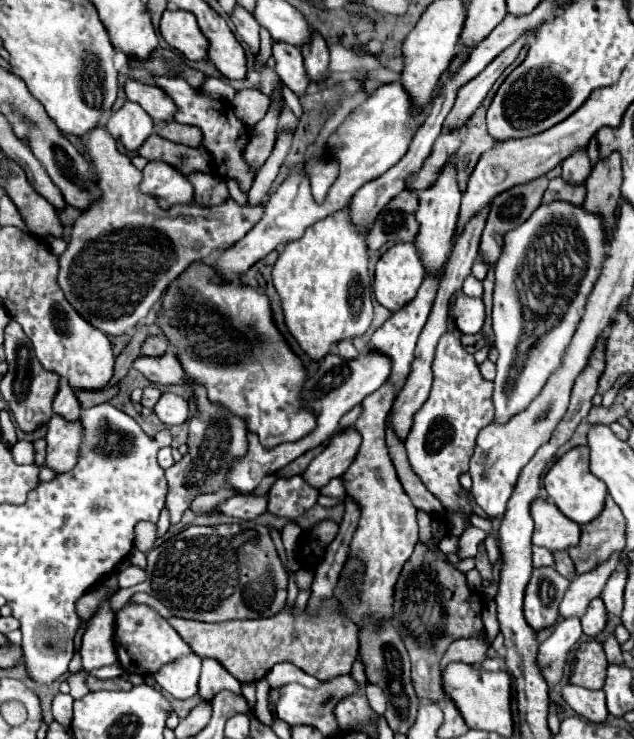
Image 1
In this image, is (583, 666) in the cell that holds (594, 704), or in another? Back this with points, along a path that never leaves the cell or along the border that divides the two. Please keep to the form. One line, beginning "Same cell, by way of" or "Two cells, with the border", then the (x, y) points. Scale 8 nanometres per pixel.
Two cells, with the border (566, 682), (578, 686), (583, 686), (584, 688), (589, 688), (590, 690), (602, 689)

